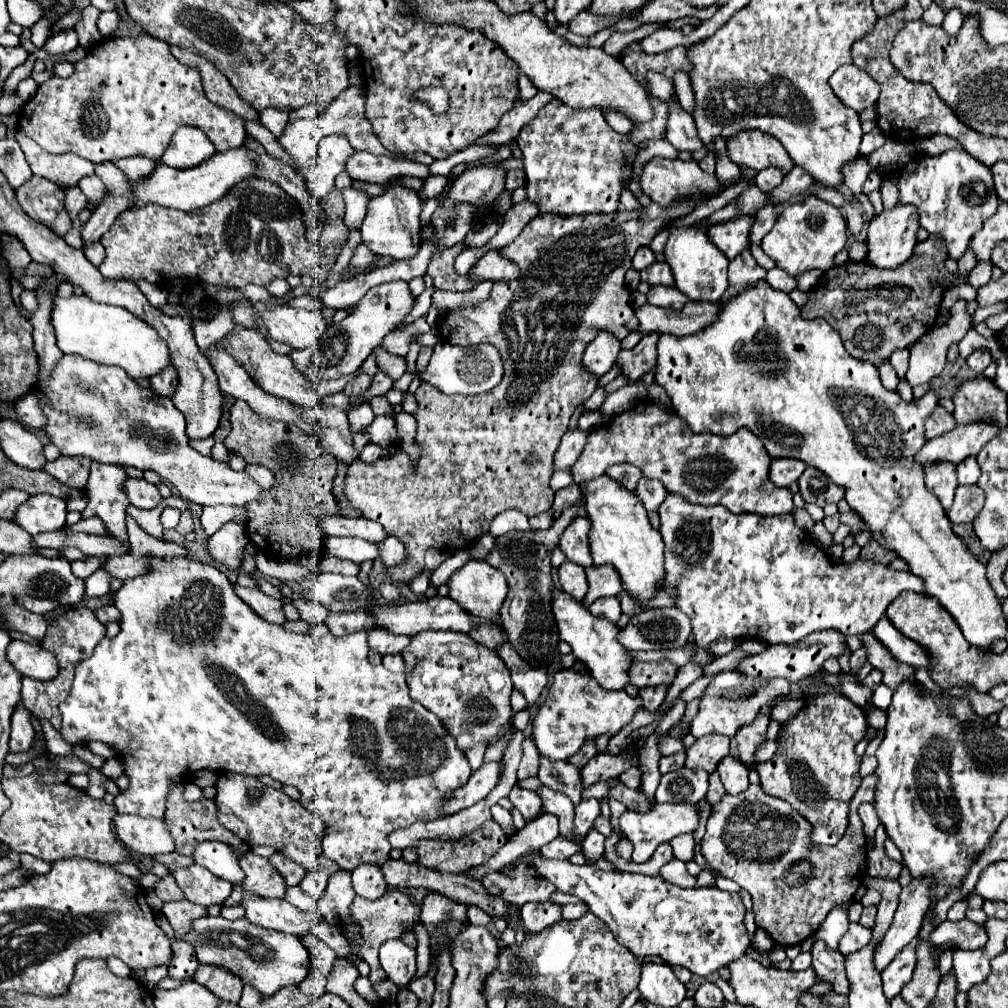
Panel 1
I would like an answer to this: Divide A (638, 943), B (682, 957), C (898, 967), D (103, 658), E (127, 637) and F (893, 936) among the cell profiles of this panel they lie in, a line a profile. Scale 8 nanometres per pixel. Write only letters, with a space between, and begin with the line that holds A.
A B
C
D E
F

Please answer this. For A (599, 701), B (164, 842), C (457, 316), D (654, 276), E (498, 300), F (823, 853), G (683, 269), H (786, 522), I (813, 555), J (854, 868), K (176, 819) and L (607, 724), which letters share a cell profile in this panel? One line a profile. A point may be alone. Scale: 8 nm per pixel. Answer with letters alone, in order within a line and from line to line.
A L
B
C E
D
F J
G
H I
K

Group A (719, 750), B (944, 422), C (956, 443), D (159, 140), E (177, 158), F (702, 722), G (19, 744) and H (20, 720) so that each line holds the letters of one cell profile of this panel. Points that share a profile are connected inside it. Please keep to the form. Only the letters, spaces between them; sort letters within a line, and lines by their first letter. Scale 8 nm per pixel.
A
B
C
D
E
F
G H

